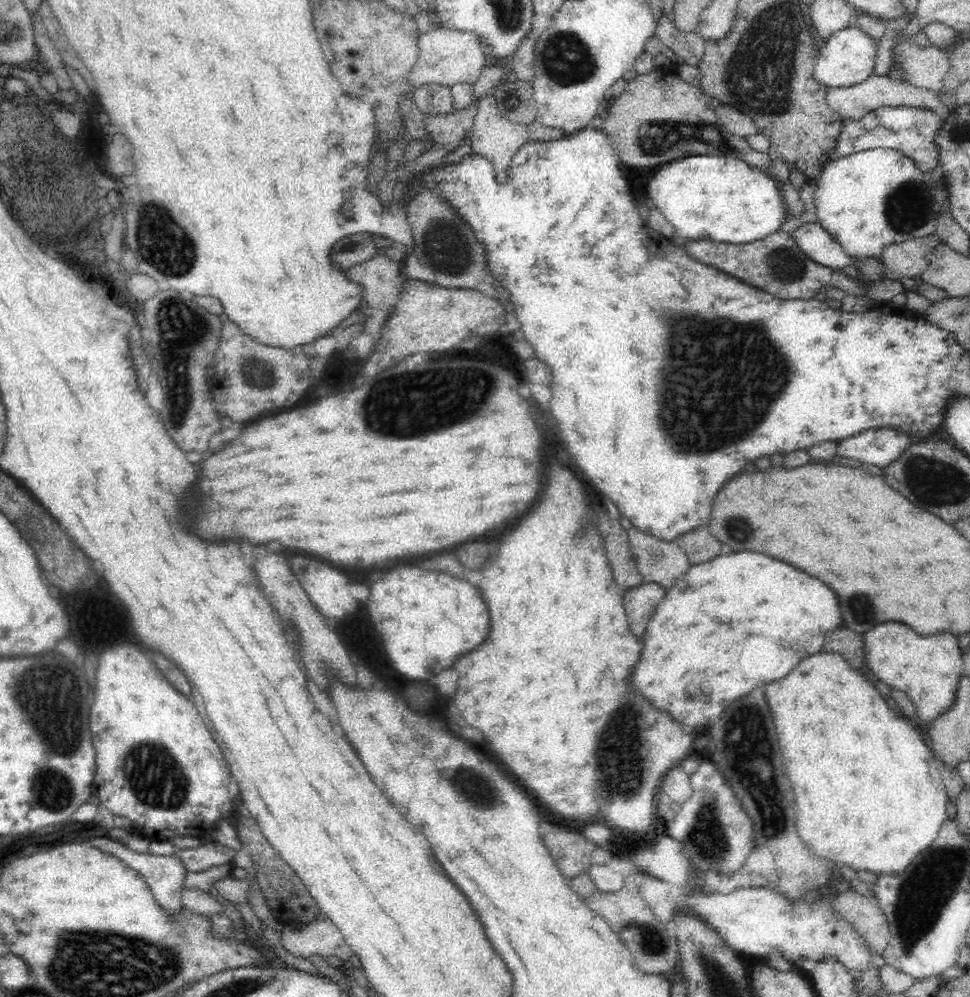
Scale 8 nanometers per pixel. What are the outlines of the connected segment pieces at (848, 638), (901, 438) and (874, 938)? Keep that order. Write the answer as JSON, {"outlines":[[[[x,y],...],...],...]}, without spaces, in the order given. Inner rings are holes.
{"outlines":[[[[848,628],[830,631],[825,638],[823,651],[842,655],[854,668],[860,668],[865,662],[864,640],[860,634],[848,630]]],[[[888,427],[864,430],[840,441],[837,453],[874,466],[886,466],[912,445],[912,437],[908,432],[897,432]]],[[[854,893],[839,894],[832,899],[835,912],[839,912],[845,920],[853,926],[866,939],[870,949],[881,955],[891,939],[889,923],[879,906],[868,897]]]]}

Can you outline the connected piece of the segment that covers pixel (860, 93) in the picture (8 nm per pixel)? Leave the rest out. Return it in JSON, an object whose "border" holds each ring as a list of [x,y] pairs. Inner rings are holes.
{"border":[[[871,76],[865,82],[854,84],[845,88],[829,88],[826,92],[826,100],[830,108],[838,113],[843,119],[862,120],[872,110],[878,110],[882,106],[888,108],[908,107],[925,108],[938,115],[942,110],[942,100],[935,90],[918,88],[904,83],[900,79],[891,79],[889,76]]]}

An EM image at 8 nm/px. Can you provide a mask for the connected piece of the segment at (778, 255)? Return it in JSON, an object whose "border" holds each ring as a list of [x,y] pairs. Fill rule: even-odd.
{"border":[[[780,230],[770,234],[762,240],[750,244],[724,244],[716,241],[686,240],[684,252],[694,258],[696,262],[704,262],[710,268],[716,268],[724,274],[738,279],[748,286],[759,288],[762,292],[778,300],[814,300],[819,292],[826,292],[826,288],[838,288],[850,296],[864,296],[874,300],[875,307],[890,302],[896,294],[904,292],[903,286],[890,279],[864,283],[858,278],[844,275],[827,266],[813,261],[798,247],[792,234]]]}

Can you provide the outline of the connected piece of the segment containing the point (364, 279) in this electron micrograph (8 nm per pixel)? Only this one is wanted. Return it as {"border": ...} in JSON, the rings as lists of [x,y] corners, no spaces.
{"border":[[[385,254],[376,255],[350,267],[346,276],[364,289],[364,298],[358,310],[366,316],[370,316],[375,308],[387,310],[391,314],[399,298],[394,280],[402,271],[403,262],[394,261]]]}

